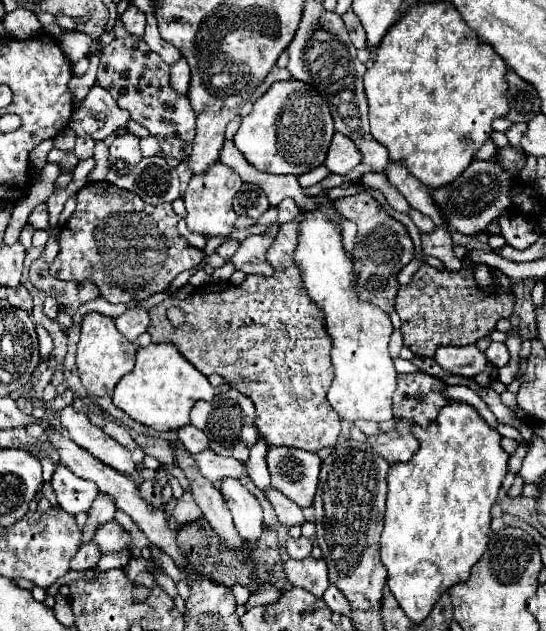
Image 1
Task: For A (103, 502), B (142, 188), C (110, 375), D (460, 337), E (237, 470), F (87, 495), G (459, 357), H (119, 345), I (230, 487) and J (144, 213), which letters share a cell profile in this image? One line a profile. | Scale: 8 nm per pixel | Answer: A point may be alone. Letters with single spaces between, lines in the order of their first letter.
A
B
C H
D
E
F
G
I
J

